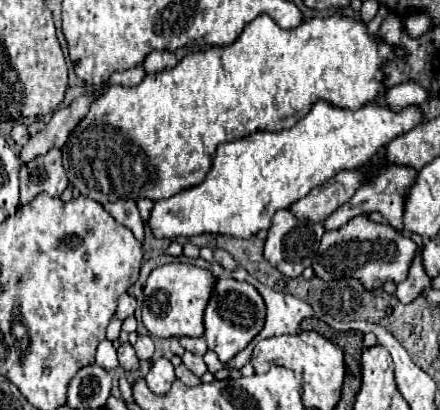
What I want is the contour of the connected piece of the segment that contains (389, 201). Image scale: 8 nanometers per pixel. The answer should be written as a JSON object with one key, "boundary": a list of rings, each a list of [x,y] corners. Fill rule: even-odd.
{"boundary":[[[385,164],[385,166],[379,166],[377,168],[377,174],[367,180],[357,192],[355,196],[351,198],[349,204],[341,206],[337,212],[333,212],[323,224],[327,230],[337,230],[341,228],[343,224],[347,224],[353,216],[359,216],[359,214],[371,214],[371,212],[379,212],[383,214],[383,218],[395,228],[395,230],[401,230],[401,216],[403,216],[403,200],[405,200],[405,192],[407,188],[413,184],[413,178],[415,178],[415,170],[409,168],[409,166],[399,166],[399,164]]]}

